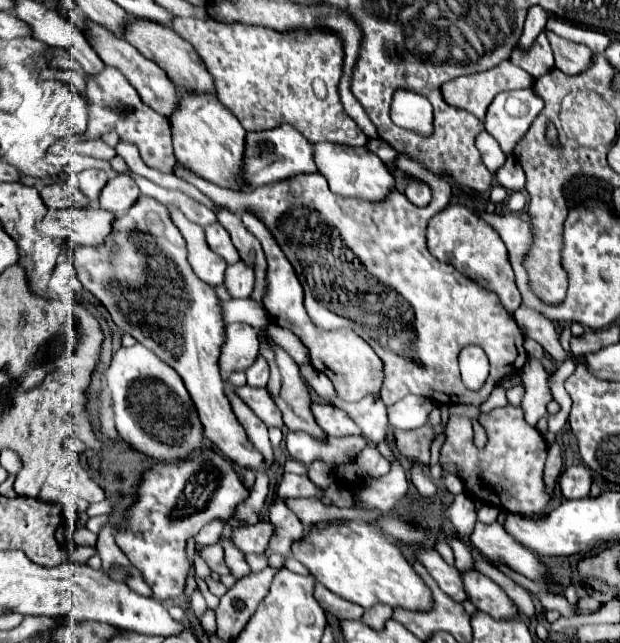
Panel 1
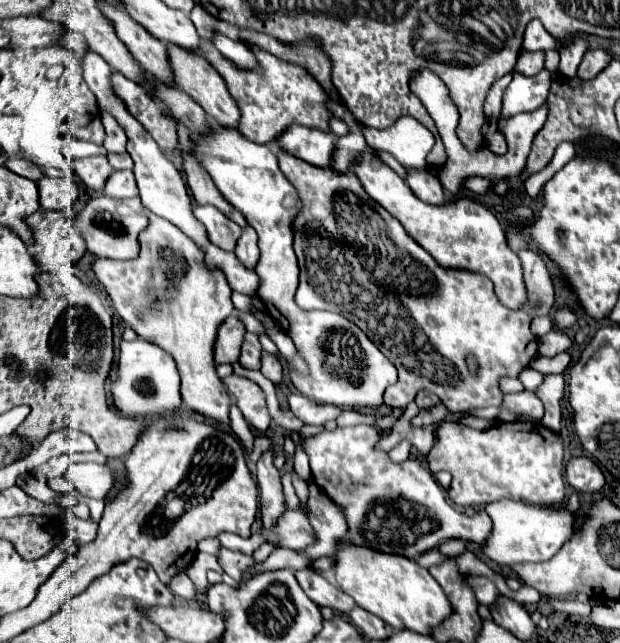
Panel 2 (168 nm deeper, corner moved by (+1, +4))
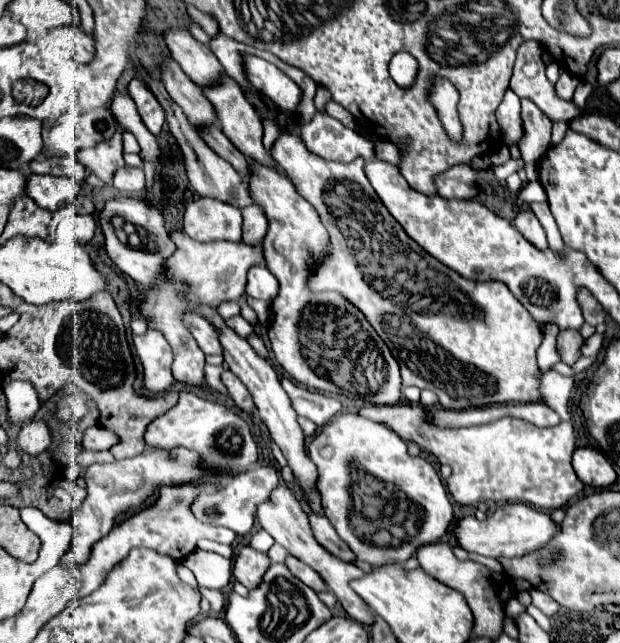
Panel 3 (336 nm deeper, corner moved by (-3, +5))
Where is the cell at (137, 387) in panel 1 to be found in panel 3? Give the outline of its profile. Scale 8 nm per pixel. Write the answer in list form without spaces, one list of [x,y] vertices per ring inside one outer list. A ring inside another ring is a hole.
[[[149,328],[145,334],[135,336],[133,342],[135,342],[137,354],[143,362],[143,368],[145,368],[143,386],[151,394],[169,390],[173,384],[173,374],[171,374],[173,352],[171,352],[171,346],[167,344],[165,336],[161,332]]]

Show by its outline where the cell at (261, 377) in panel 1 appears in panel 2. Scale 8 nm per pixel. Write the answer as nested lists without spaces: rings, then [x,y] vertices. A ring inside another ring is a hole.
[[[247,333],[243,347],[241,347],[241,357],[239,357],[241,367],[259,371],[261,369],[261,353],[263,353],[263,347],[259,343],[259,337],[253,333]]]

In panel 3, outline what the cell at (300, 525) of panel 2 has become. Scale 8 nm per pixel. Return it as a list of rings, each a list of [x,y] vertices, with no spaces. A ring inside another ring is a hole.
[[[309,510],[309,520],[311,520],[311,526],[313,526],[315,538],[319,540],[319,544],[325,550],[329,550],[331,554],[335,554],[337,558],[341,558],[345,562],[355,562],[351,548],[339,538],[339,534],[331,526],[331,522],[325,518],[325,514],[315,514],[315,512]]]

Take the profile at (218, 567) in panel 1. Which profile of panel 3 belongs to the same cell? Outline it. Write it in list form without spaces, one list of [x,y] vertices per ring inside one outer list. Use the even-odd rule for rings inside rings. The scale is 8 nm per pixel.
[[[243,546],[235,558],[233,576],[247,590],[253,590],[257,588],[257,584],[261,584],[263,574],[267,572],[269,566],[271,566],[271,558],[267,554],[261,554],[251,546]]]

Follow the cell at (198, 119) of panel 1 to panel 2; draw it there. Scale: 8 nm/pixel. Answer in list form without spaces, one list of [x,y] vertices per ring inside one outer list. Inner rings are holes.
[[[213,125],[213,133],[205,133],[205,137],[195,139],[191,155],[213,177],[221,195],[225,195],[225,199],[243,213],[247,223],[259,235],[261,259],[255,271],[261,285],[257,289],[257,297],[265,301],[271,319],[277,321],[277,325],[293,339],[297,351],[309,365],[307,377],[289,367],[293,385],[317,403],[337,407],[379,407],[383,403],[383,391],[397,381],[395,365],[383,357],[369,337],[343,315],[329,311],[303,311],[295,303],[299,267],[293,253],[291,221],[301,209],[301,201],[293,185],[279,171],[275,153],[267,145],[249,141],[237,129]],[[333,357],[339,357],[339,363],[333,363]]]

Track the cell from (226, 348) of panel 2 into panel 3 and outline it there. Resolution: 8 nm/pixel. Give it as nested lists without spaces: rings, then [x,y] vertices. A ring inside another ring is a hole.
[[[185,314],[183,324],[189,328],[197,344],[205,354],[223,354],[223,348],[219,344],[219,334],[217,330],[199,314]]]

